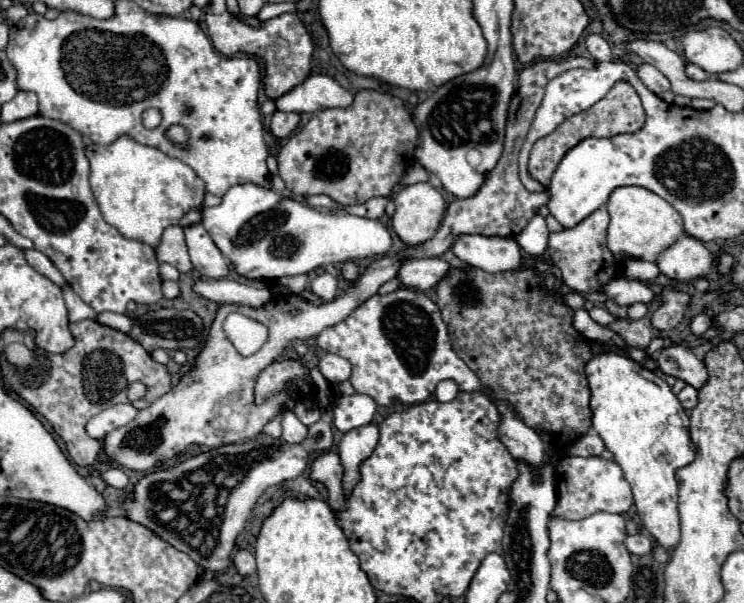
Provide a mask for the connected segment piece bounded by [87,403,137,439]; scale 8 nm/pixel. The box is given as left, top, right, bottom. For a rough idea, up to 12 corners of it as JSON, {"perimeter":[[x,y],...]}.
{"perimeter":[[131,403],[113,405],[87,423],[93,439],[103,439],[137,415]]}

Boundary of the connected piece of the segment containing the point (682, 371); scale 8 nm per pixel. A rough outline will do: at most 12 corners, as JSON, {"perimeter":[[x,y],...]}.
{"perimeter":[[681,345],[663,349],[657,367],[701,389],[709,377],[705,363]]}

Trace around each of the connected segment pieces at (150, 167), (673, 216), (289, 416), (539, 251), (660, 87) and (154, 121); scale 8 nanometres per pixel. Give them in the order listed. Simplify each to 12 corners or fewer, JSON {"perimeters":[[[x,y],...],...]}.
{"perimeters":[[[125,135],[89,145],[103,219],[157,247],[201,221],[205,183]],[[645,187],[607,201],[613,255],[655,261],[685,231],[681,215]],[[293,411],[281,417],[283,439],[301,443],[307,437],[307,427]],[[535,215],[515,241],[533,255],[547,251],[549,229]],[[639,65],[637,75],[647,89],[657,93],[671,89],[659,69]],[[157,109],[143,111],[143,125],[155,129],[161,125]]]}

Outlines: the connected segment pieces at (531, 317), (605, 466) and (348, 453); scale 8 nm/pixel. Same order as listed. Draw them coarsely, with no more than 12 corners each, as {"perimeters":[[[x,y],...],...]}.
{"perimeters":[[[451,269],[455,353],[565,453],[591,427],[573,309],[535,271]],[[561,457],[551,517],[625,513],[633,493],[615,461]],[[379,427],[351,429],[339,443],[343,491],[361,481],[359,467],[375,451]]]}

